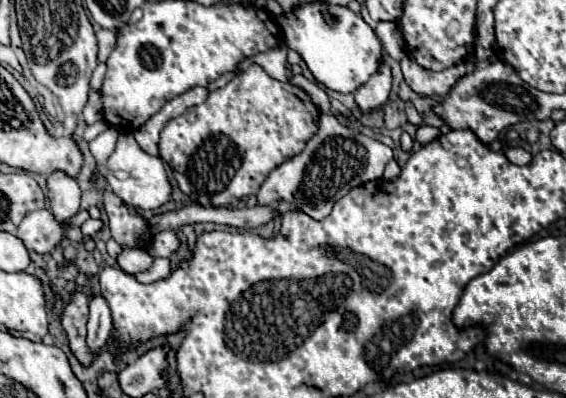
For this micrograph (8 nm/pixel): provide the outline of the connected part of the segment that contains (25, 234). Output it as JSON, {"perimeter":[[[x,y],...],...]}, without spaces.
{"perimeter":[[[38,209],[22,219],[16,237],[24,243],[28,251],[44,255],[50,253],[62,241],[64,233],[66,231],[60,227],[60,223],[56,223],[48,209]]]}

